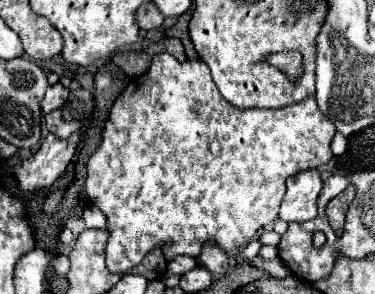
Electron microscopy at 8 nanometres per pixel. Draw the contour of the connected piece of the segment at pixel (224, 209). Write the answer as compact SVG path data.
M159 53L153 57L153 63L149 67L149 71L137 79L133 79L127 89L119 95L119 99L115 101L115 105L111 107L109 119L105 121L103 127L103 139L99 149L91 155L89 163L87 163L87 181L85 181L85 193L87 197L93 201L93 205L97 205L105 217L107 217L107 231L109 231L109 239L105 245L105 261L107 261L107 269L111 273L125 273L131 267L139 265L143 261L143 257L147 255L147 251L151 251L155 245L163 243L163 255L167 261L175 259L177 255L189 255L189 257L199 257L201 247L207 239L217 241L219 247L223 247L225 251L243 247L247 243L251 243L259 229L263 229L265 225L271 225L277 215L279 215L279 205L281 199L285 195L285 181L287 177L307 171L307 169L315 169L319 165L325 165L333 155L329 153L331 149L331 139L335 135L335 127L329 119L325 119L325 115L321 115L315 97L309 97L305 101L287 105L279 109L237 109L233 107L229 101L225 101L219 93L219 89L215 87L209 67L203 61L185 61L179 63L173 55L169 53Z

